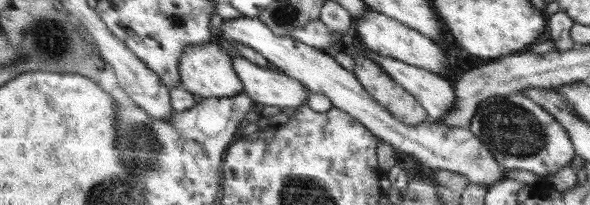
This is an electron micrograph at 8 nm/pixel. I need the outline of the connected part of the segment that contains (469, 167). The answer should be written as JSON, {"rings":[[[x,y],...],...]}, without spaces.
{"rings":[[[241,16],[231,20],[225,19],[216,31],[216,37],[228,47],[232,47],[235,41],[239,41],[257,49],[268,62],[273,62],[277,66],[277,70],[301,81],[311,92],[323,93],[334,108],[343,110],[363,123],[376,136],[377,141],[382,141],[395,151],[411,156],[418,166],[425,170],[453,172],[463,176],[470,184],[485,184],[487,189],[496,183],[509,180],[507,169],[496,162],[496,158],[488,151],[488,146],[472,134],[469,126],[452,128],[443,122],[439,124],[432,120],[416,126],[405,124],[401,119],[390,114],[388,108],[377,102],[361,85],[356,75],[341,67],[326,50],[309,46],[289,35],[277,36],[258,17]]]}

